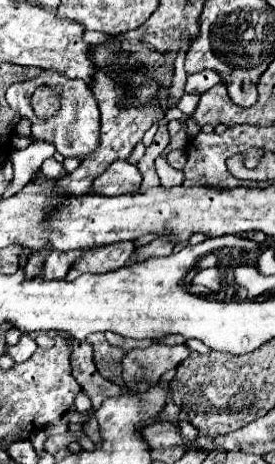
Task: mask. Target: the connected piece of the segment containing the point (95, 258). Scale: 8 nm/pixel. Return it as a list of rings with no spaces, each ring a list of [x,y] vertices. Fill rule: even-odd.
[[[123,241],[123,245],[103,245],[99,249],[91,249],[91,253],[85,253],[67,273],[65,279],[75,279],[83,273],[109,273],[119,267],[123,267],[133,253],[133,243]]]

